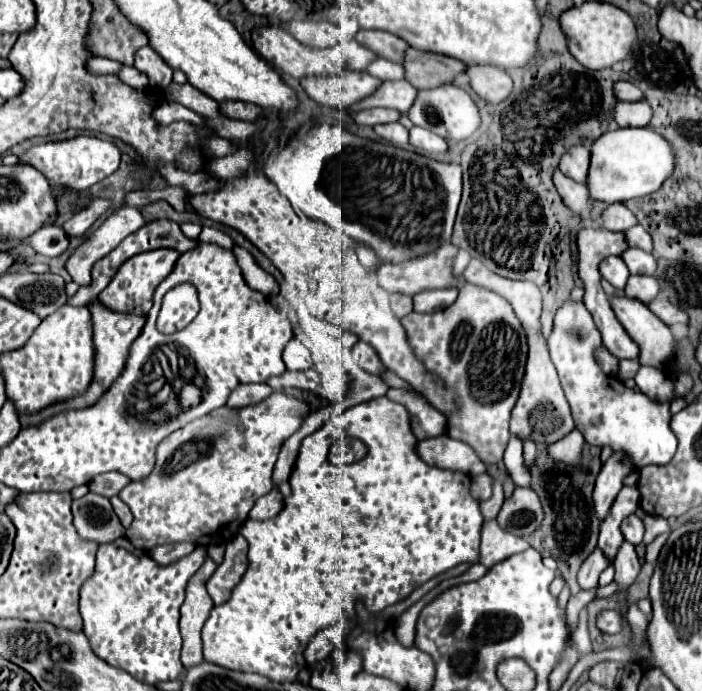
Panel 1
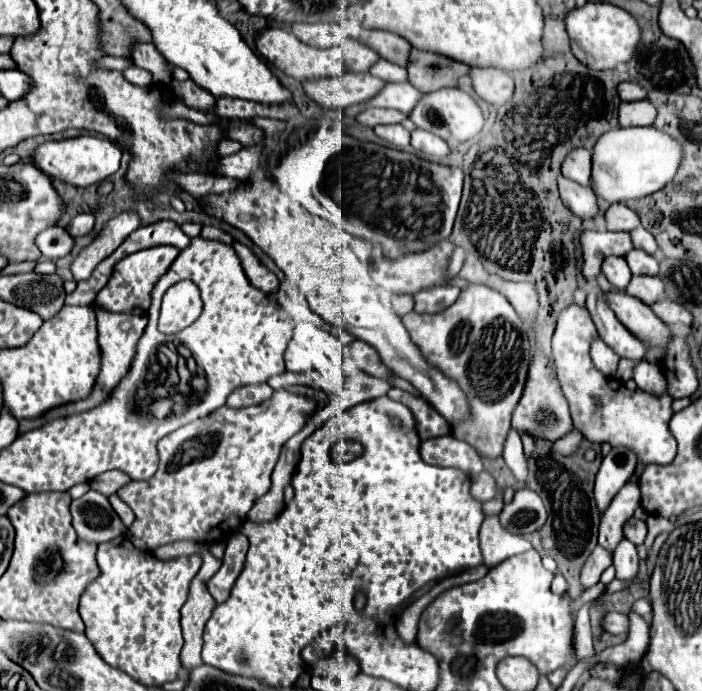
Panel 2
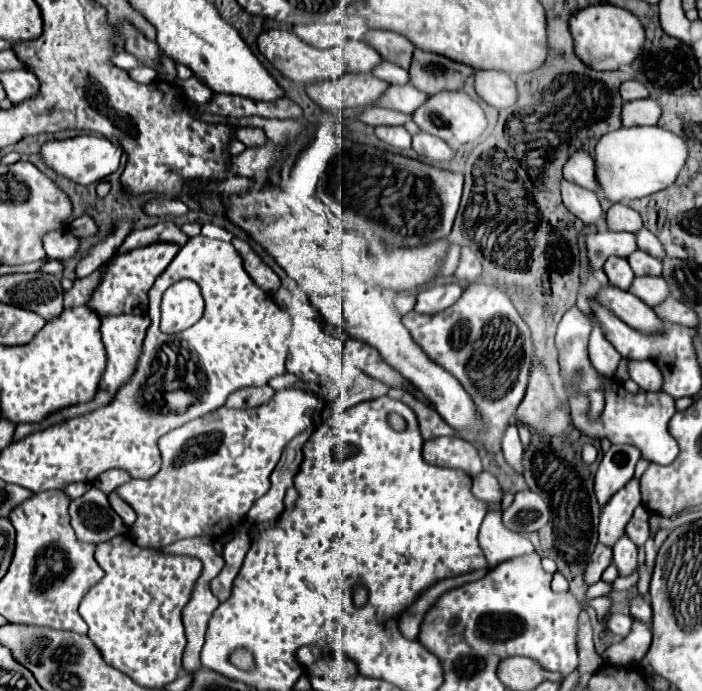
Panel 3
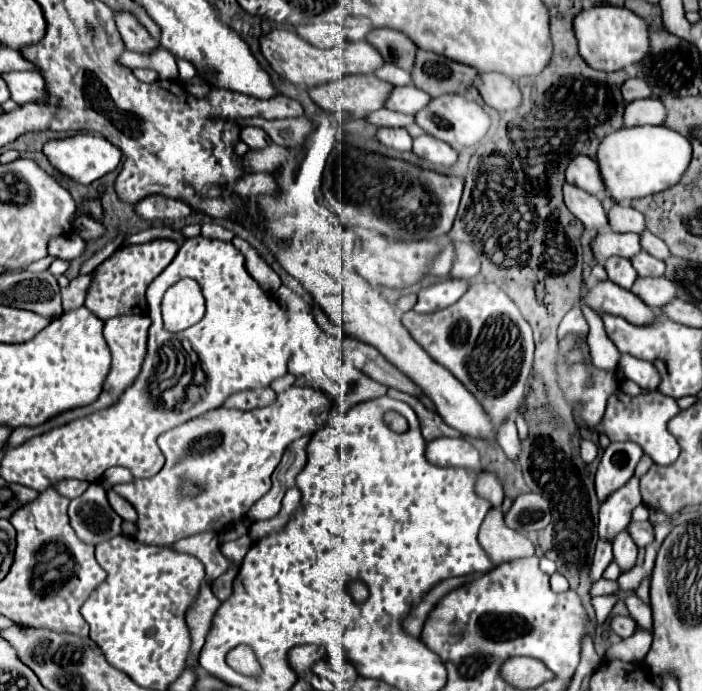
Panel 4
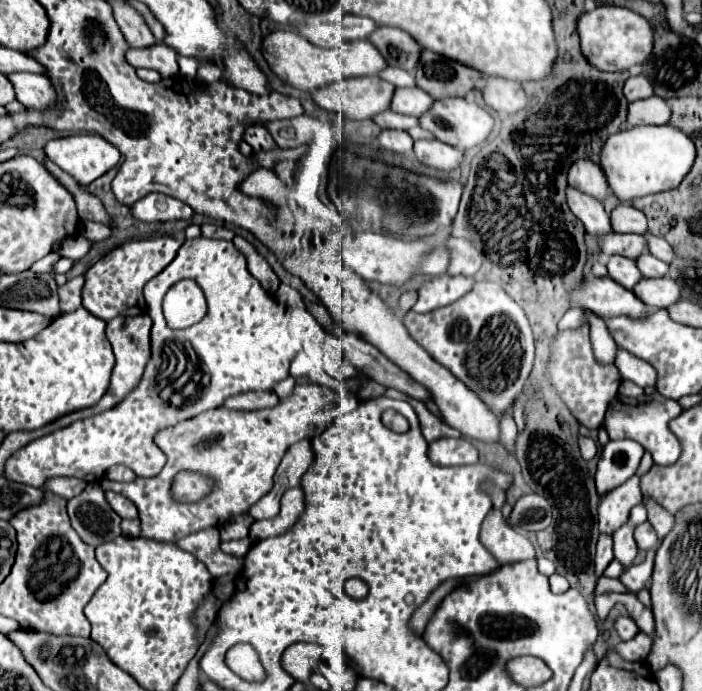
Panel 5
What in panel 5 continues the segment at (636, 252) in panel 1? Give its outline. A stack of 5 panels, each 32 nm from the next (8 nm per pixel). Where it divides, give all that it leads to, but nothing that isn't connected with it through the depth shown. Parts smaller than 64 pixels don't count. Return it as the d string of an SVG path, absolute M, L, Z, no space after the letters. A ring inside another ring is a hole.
M642 252L634 262L636 262L638 270L644 274L644 278L658 278L668 272L668 264L654 258L650 252Z

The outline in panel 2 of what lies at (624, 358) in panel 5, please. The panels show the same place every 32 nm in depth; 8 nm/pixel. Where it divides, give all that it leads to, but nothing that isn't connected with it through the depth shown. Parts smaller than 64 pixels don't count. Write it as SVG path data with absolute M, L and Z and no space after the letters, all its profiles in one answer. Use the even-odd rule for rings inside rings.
M640 362L634 368L634 382L638 384L640 390L644 390L648 394L654 394L654 396L668 394L668 384L666 384L666 378L664 378L660 366Z

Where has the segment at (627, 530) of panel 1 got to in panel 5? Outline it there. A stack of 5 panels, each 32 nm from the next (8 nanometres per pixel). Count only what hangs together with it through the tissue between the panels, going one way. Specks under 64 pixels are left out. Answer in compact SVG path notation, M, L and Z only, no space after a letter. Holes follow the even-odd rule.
M644 522L644 524L638 524L634 528L634 540L638 544L638 548L642 550L650 550L658 544L658 538L656 538L656 532L654 528L650 526L650 522Z

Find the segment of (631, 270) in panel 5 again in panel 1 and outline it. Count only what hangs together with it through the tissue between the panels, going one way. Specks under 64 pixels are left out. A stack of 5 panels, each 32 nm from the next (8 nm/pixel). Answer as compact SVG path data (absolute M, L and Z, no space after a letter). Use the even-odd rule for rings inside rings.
M608 256L608 258L604 258L600 262L598 270L600 270L600 276L604 280L608 280L618 290L624 288L626 280L630 276L630 272L628 272L628 268L626 268L626 264L624 264L624 260L620 256Z

